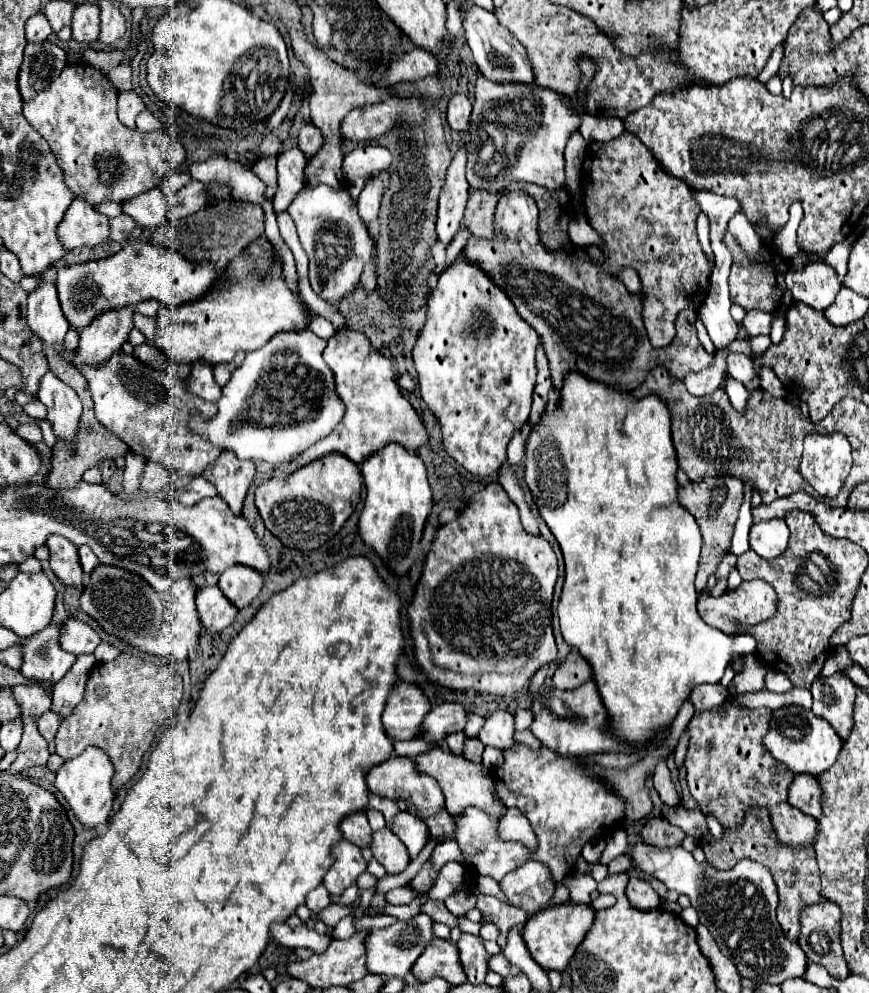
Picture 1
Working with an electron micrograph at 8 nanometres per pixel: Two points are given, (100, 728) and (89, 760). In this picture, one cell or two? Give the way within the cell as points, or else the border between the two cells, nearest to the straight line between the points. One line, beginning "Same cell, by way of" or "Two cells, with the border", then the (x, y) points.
Two cells, with the border (65, 760), (74, 759), (74, 757), (81, 755), (88, 747), (102, 749), (108, 755), (114, 768), (111, 786), (112, 791), (116, 794)

